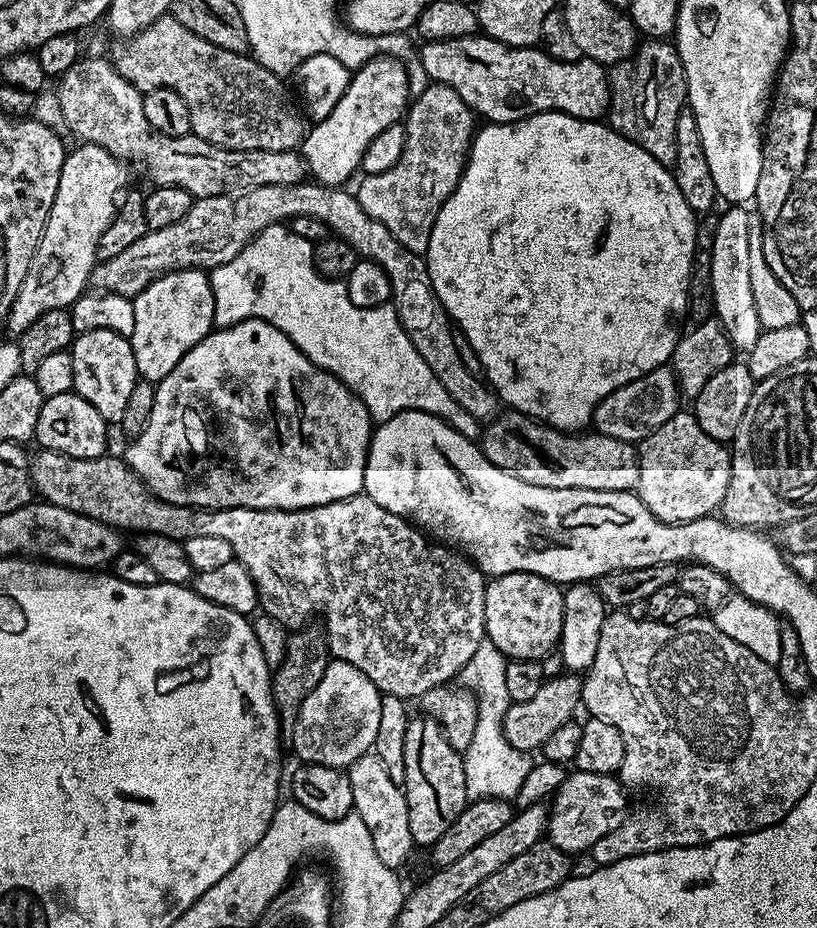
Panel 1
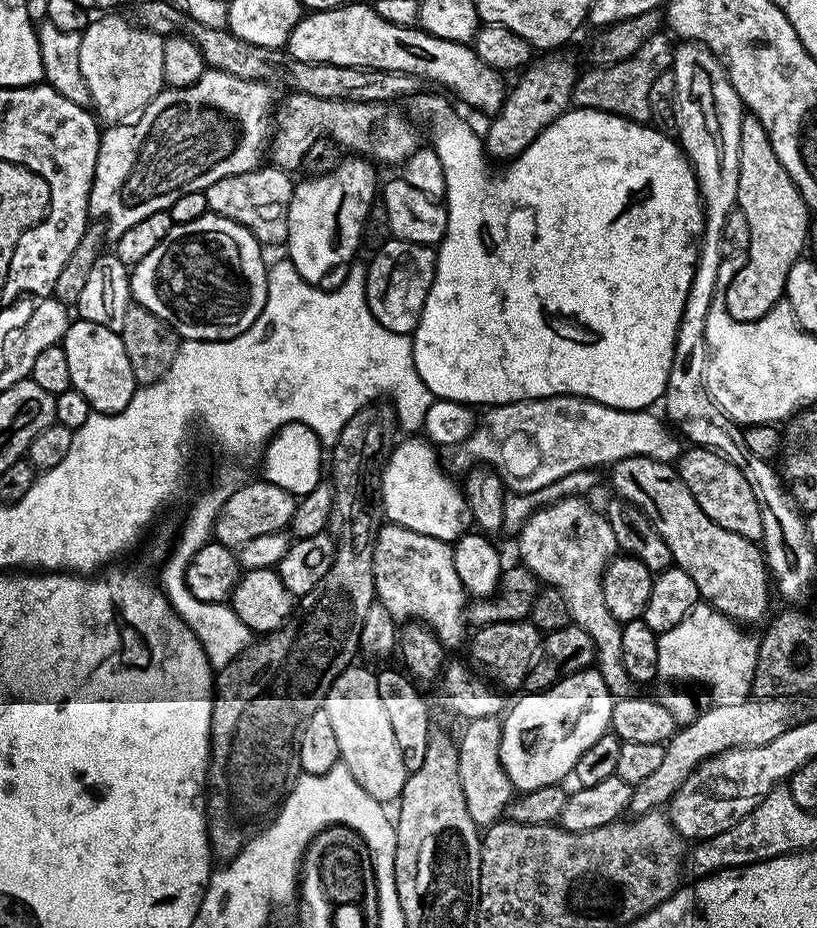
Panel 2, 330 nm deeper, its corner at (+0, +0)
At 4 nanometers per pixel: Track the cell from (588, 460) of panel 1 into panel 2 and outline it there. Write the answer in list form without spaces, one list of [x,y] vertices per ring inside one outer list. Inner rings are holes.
[[[631,456],[611,465],[610,472],[612,488],[616,491],[613,493],[650,518],[654,530],[670,546],[675,567],[686,570],[694,578],[703,603],[741,626],[756,624],[769,615],[770,573],[761,545],[742,538],[742,534],[727,532],[718,522],[706,518],[702,506],[694,502],[694,494],[686,490],[686,482],[682,482],[672,464],[649,456]]]

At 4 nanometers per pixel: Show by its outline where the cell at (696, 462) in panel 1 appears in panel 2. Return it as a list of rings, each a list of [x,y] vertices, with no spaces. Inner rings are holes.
[[[692,446],[681,455],[678,471],[682,482],[686,482],[686,490],[694,494],[694,502],[702,506],[706,518],[718,522],[718,526],[722,526],[727,532],[742,534],[742,538],[747,540],[763,541],[762,510],[758,510],[758,498],[754,498],[754,490],[750,490],[738,466],[708,448]]]

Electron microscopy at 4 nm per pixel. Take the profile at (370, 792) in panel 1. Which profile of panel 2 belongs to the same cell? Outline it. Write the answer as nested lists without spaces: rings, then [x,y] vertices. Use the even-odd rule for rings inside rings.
[[[349,666],[345,672],[338,674],[334,686],[330,686],[328,697],[324,700],[324,709],[326,714],[330,714],[330,723],[334,734],[338,738],[338,750],[340,759],[354,774],[354,782],[370,794],[378,803],[385,806],[391,805],[390,802],[399,801],[404,783],[408,781],[408,771],[406,766],[402,766],[402,750],[398,750],[398,742],[394,739],[394,729],[390,727],[390,718],[386,715],[386,709],[382,707],[382,698],[378,695],[378,682],[376,681],[376,672],[368,668],[356,668]]]

